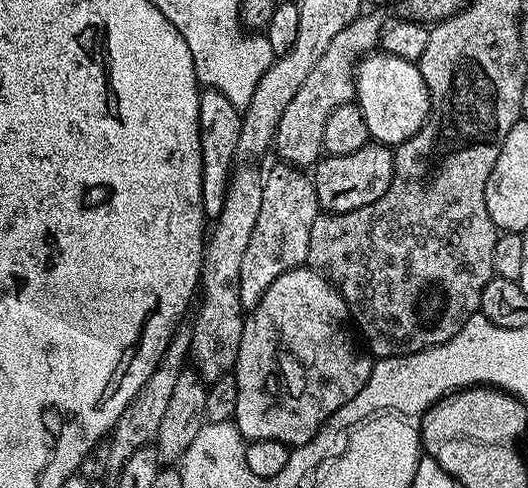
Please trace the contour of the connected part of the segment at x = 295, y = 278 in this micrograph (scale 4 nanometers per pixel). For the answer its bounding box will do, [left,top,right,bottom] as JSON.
[204,266,373,446]

